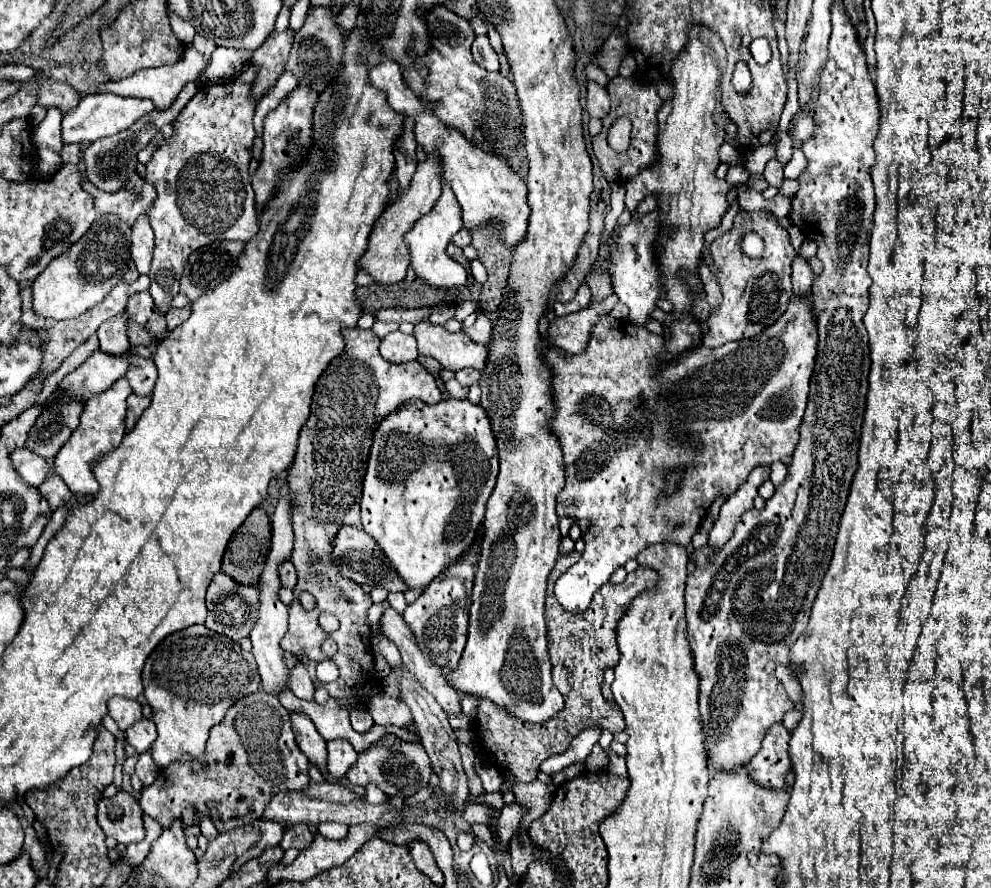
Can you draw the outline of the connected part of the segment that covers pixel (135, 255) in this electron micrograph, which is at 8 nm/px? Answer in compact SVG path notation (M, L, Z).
M140 216L132 226L132 260L140 274L148 274L154 250L154 234L146 216Z

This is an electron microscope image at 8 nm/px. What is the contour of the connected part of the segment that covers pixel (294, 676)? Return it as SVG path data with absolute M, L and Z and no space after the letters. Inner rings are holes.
M300 662L296 664L294 672L290 674L288 686L290 686L290 690L294 690L294 694L296 694L298 698L304 698L304 700L314 700L314 698L312 698L312 694L315 693L315 687L312 686L310 676L308 676L306 668L304 668Z

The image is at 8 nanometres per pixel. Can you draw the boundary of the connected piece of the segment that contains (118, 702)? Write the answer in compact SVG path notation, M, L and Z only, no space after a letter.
M122 696L110 698L108 700L108 710L110 710L108 714L116 720L116 724L122 732L142 718L142 706L136 700L122 698Z

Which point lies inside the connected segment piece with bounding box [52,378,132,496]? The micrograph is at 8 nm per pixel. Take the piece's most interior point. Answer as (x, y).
(102, 425)

